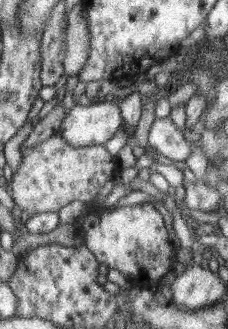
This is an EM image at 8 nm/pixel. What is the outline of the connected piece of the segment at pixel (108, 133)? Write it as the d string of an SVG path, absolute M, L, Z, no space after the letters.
M112 98L99 102L83 101L71 107L58 132L73 148L103 145L117 133L121 124L119 105Z

